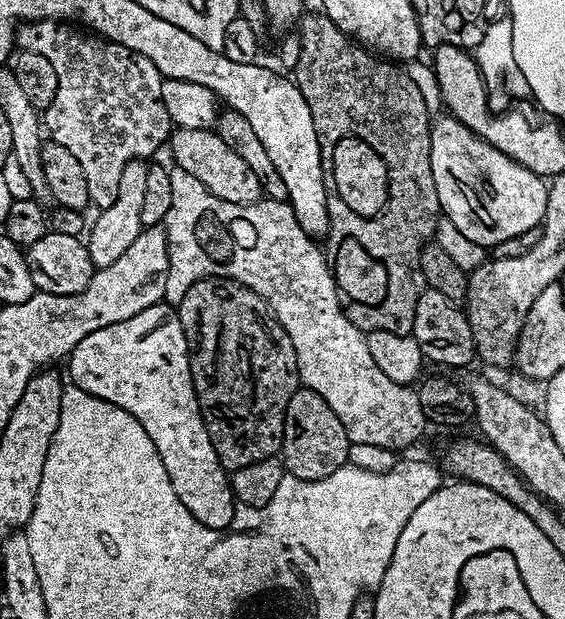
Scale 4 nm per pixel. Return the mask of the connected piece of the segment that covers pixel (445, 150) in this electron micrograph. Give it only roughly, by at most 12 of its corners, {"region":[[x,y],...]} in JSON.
{"region":[[450,116],[431,124],[440,211],[488,248],[531,234],[548,183]]}

